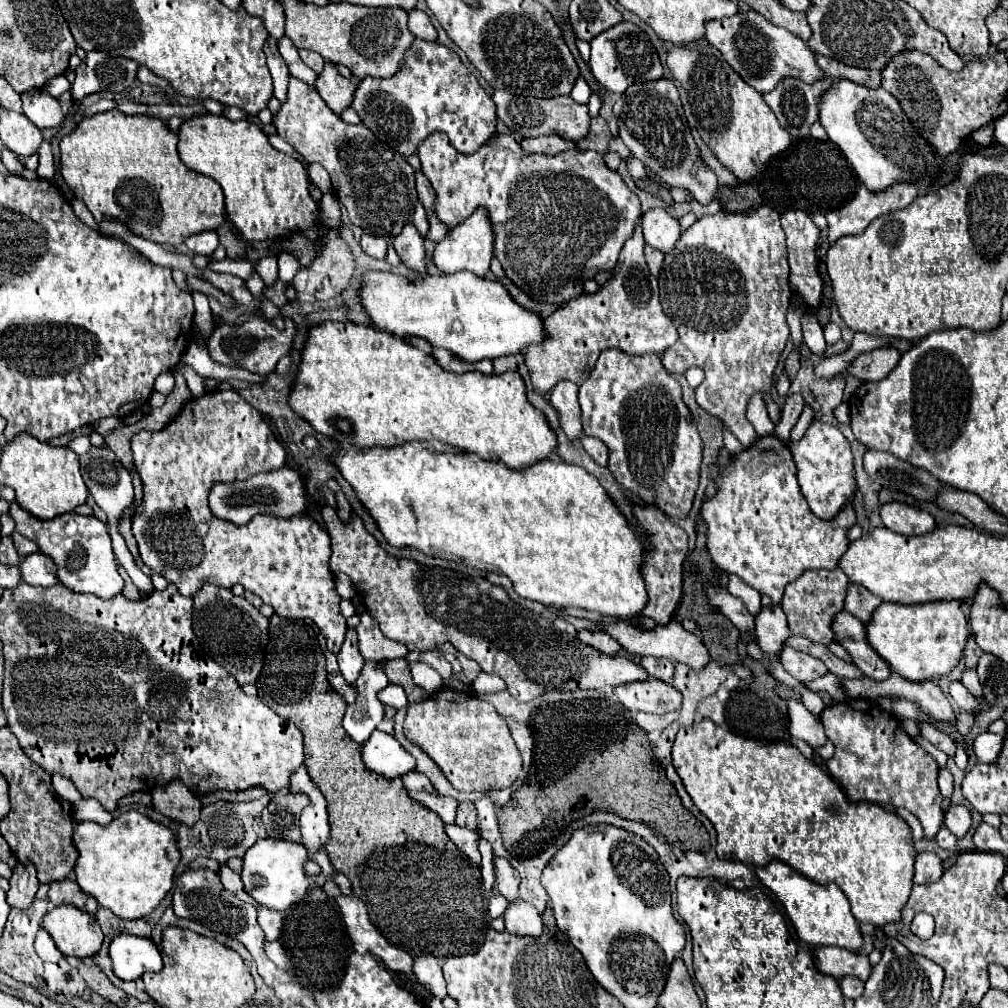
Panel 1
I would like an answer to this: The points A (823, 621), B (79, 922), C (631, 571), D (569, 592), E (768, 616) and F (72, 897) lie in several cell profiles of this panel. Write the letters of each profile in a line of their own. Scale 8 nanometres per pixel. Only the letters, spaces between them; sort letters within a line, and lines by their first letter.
A
B
C D
E
F

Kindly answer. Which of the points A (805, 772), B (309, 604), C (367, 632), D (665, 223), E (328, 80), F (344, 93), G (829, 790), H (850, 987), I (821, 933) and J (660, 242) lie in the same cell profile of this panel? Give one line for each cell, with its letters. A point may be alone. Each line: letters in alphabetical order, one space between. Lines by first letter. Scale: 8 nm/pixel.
A G
B
C
D J
E F
H
I

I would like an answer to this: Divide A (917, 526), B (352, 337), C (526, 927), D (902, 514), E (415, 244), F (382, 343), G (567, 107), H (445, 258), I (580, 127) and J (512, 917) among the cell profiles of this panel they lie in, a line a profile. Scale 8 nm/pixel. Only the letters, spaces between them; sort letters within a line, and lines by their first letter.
A D
B F
C J
E
G I
H

